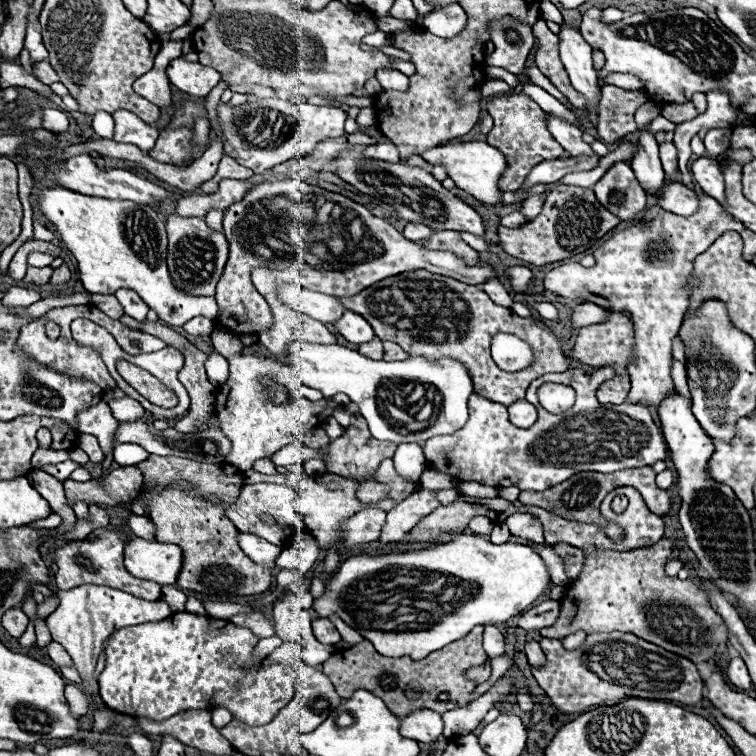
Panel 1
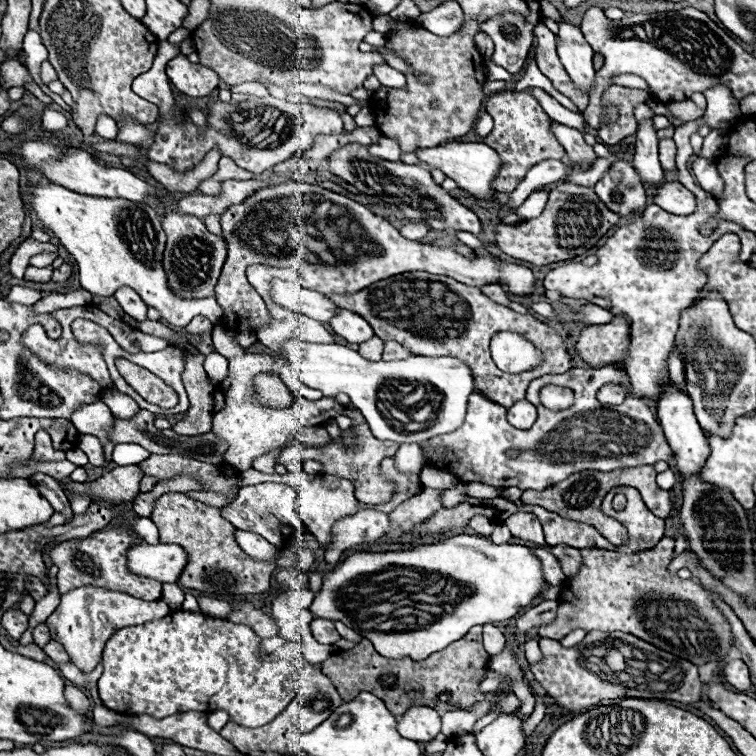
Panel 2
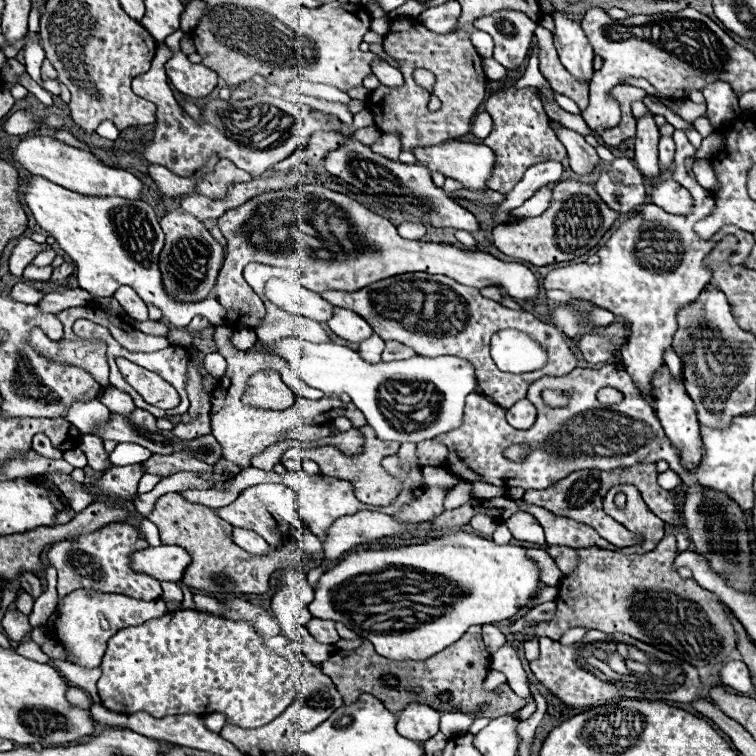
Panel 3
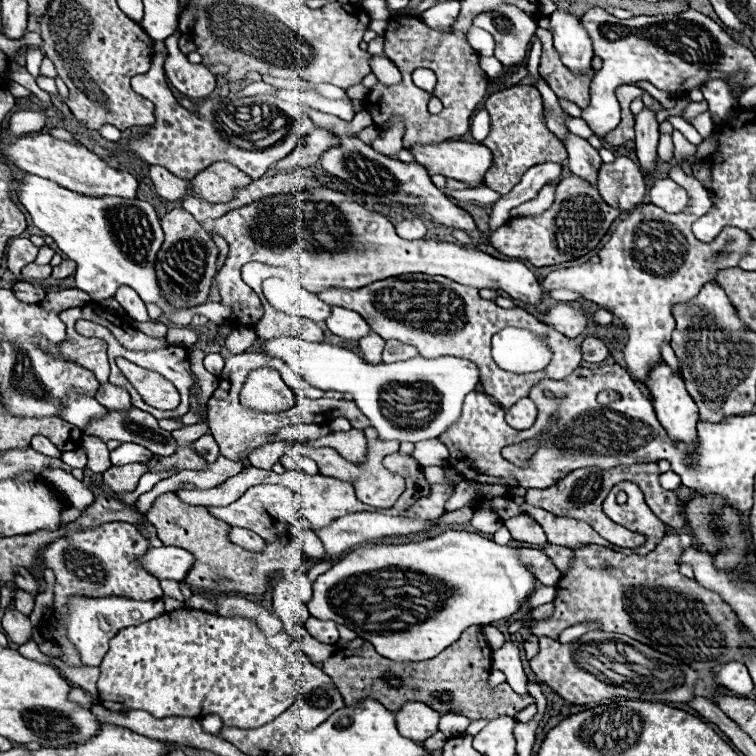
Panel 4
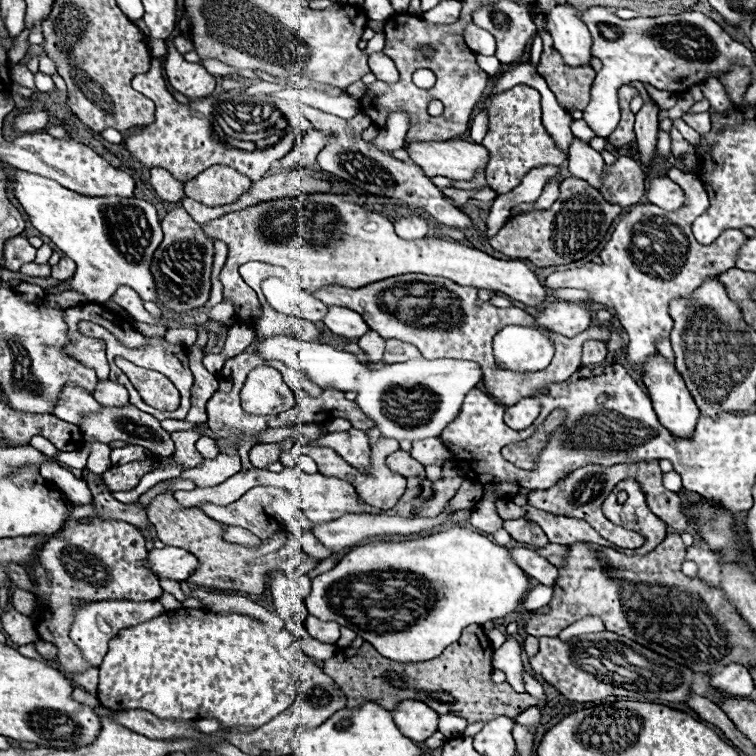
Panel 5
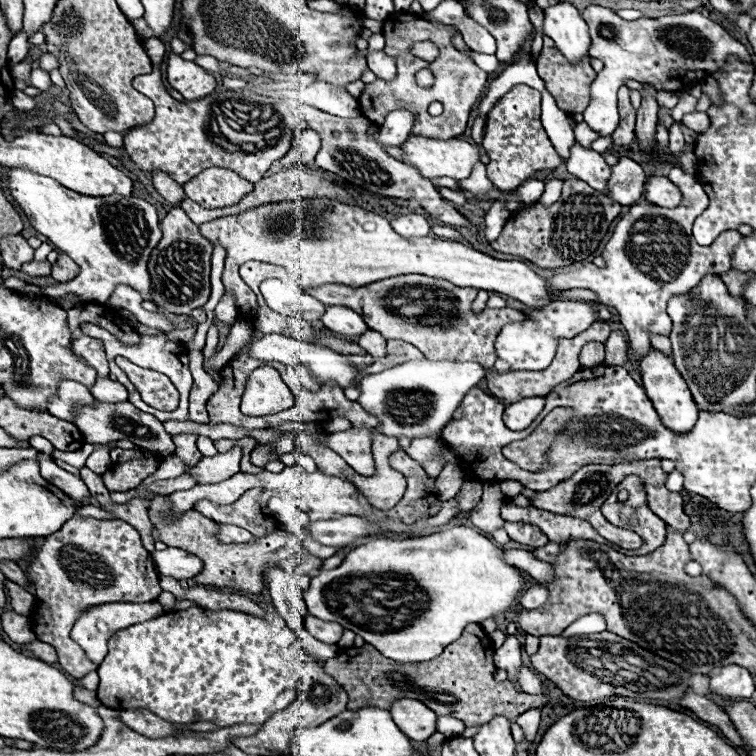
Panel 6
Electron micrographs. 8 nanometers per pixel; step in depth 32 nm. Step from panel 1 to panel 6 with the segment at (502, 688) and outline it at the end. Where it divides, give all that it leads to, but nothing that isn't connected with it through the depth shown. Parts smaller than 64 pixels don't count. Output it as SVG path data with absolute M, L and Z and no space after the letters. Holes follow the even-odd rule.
M438 716L436 720L436 732L442 732L446 738L458 736L460 732L464 732L464 722L452 718L452 716Z

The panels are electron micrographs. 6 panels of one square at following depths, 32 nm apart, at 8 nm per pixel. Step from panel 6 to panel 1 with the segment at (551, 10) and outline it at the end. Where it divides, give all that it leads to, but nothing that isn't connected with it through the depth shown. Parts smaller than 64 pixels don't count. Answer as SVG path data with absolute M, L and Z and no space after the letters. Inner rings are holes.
M560 24L560 58L568 70L572 86L586 98L586 106L592 106L598 98L596 70L592 66L592 48L580 36L578 28Z

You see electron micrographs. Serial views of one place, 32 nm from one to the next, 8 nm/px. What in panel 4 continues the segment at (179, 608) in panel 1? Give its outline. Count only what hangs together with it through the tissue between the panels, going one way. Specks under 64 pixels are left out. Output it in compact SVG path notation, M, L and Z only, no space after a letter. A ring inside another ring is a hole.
M162 580L160 586L162 586L162 590L164 590L166 596L172 596L174 600L184 602L184 594L180 592L180 584L178 582L174 582L174 580Z

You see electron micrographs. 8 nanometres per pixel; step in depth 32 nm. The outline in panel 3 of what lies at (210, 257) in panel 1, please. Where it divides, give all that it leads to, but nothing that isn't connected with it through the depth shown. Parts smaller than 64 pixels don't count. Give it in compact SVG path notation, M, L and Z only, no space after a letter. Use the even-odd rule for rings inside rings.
M172 210L160 220L160 224L166 234L166 244L160 252L160 272L162 272L164 290L172 296L172 300L180 300L180 302L204 300L214 288L218 270L222 266L220 244L202 226L202 222L196 220L194 216L188 216L188 212Z

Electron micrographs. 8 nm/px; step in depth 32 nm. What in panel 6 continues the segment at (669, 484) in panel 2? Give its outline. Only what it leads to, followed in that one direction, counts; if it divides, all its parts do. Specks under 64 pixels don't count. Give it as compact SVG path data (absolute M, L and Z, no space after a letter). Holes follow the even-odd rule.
M670 472L668 474L668 480L666 480L666 488L672 490L672 492L682 492L684 490L684 476L682 472Z

